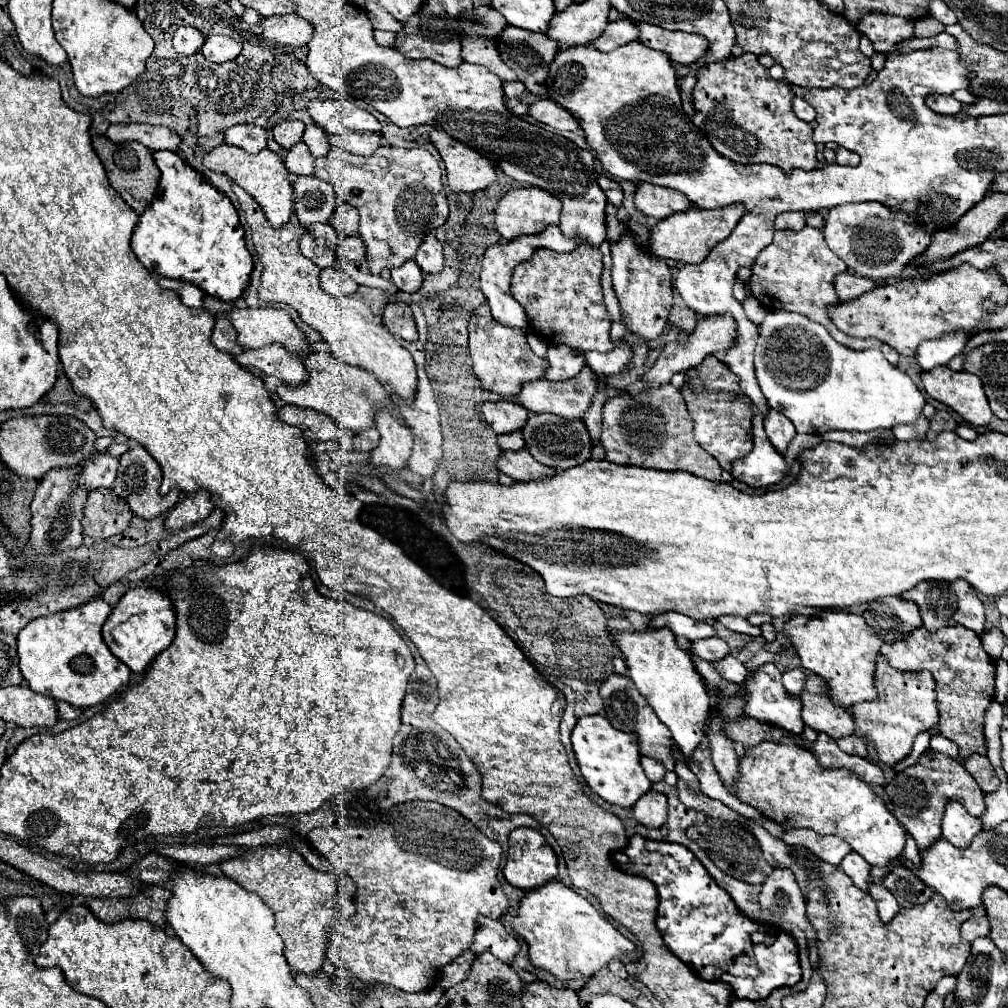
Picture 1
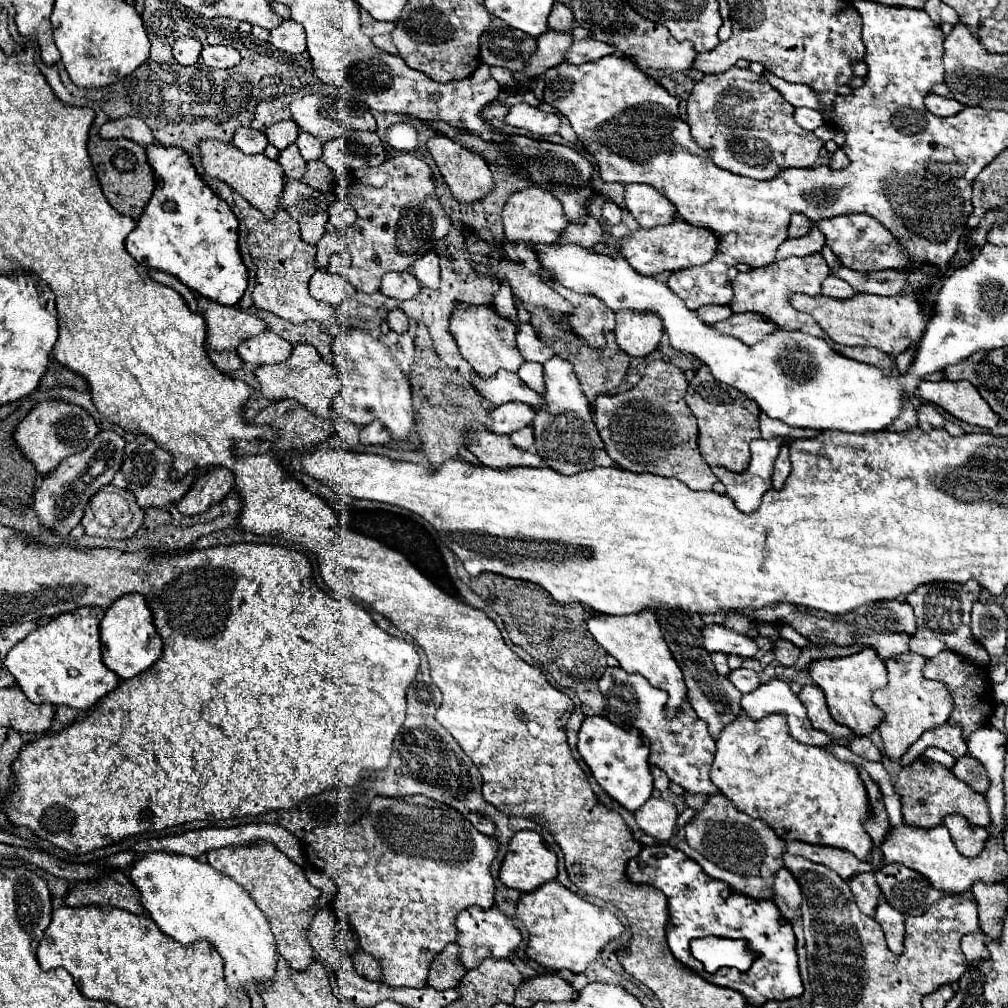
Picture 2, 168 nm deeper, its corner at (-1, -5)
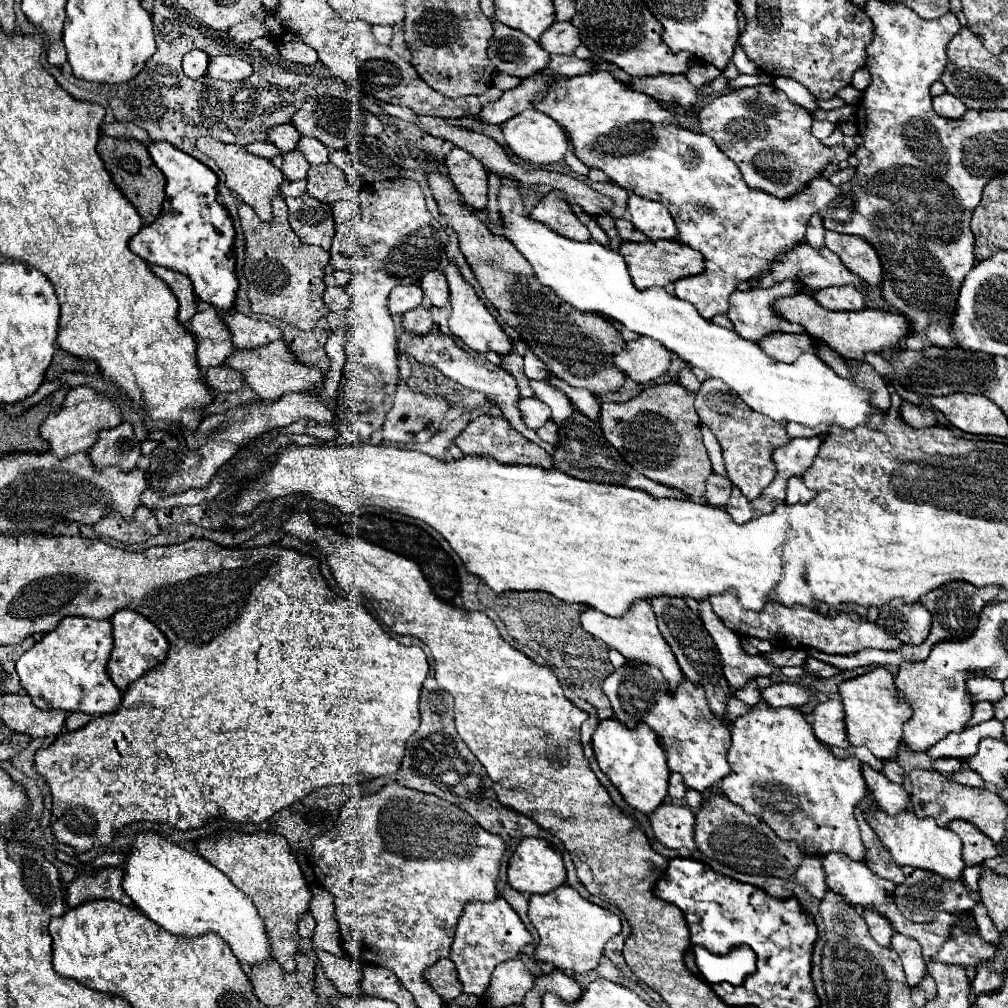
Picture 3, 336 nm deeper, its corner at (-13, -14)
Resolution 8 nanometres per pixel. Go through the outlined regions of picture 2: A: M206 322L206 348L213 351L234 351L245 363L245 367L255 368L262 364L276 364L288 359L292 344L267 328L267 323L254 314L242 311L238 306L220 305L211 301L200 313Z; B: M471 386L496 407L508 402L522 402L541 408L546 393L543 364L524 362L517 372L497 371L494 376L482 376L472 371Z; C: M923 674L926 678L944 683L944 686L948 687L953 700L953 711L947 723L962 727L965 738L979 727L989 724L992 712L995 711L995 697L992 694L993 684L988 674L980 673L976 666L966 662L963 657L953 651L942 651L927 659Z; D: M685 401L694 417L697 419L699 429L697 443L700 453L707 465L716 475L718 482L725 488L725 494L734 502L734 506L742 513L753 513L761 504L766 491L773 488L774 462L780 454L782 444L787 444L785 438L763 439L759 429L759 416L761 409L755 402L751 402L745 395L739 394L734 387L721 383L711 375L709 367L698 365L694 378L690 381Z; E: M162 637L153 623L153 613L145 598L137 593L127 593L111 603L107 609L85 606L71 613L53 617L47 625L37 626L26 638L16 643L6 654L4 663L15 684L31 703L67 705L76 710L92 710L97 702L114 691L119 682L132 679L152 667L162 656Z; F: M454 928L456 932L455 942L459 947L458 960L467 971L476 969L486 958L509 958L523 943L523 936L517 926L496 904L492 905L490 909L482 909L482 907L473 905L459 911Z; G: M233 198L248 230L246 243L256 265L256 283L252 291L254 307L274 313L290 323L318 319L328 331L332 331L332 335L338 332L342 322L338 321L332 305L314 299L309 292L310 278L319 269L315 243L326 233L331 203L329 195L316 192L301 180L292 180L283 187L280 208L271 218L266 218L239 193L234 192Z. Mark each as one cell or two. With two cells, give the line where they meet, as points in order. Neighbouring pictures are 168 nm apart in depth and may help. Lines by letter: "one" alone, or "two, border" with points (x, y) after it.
A: two, border (267, 328), (244, 339), (234, 349)
B: two, border (517, 372), (519, 377), (530, 388), (543, 396)
C: one
D: two, border (760, 438), (749, 445), (750, 462), (743, 471), (735, 473), (719, 465), (710, 467)
E: two, border (105, 610), (99, 622), (101, 660), (121, 679)
F: one
G: two, border (280, 207), (297, 223), (300, 237), (314, 245)

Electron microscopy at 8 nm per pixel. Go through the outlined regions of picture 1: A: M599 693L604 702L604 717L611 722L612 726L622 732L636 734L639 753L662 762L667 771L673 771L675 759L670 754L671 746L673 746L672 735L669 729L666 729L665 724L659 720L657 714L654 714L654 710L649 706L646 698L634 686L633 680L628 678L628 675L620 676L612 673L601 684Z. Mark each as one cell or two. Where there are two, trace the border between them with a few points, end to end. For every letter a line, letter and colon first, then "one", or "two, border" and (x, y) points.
A: one

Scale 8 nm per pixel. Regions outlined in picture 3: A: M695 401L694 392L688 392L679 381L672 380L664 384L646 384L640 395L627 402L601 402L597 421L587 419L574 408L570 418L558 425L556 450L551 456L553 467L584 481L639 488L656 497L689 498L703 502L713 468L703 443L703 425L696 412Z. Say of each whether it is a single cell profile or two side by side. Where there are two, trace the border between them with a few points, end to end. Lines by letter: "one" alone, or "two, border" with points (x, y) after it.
A: two, border (598, 420), (599, 428), (605, 439), (631, 467), (655, 481), (683, 491), (689, 497)

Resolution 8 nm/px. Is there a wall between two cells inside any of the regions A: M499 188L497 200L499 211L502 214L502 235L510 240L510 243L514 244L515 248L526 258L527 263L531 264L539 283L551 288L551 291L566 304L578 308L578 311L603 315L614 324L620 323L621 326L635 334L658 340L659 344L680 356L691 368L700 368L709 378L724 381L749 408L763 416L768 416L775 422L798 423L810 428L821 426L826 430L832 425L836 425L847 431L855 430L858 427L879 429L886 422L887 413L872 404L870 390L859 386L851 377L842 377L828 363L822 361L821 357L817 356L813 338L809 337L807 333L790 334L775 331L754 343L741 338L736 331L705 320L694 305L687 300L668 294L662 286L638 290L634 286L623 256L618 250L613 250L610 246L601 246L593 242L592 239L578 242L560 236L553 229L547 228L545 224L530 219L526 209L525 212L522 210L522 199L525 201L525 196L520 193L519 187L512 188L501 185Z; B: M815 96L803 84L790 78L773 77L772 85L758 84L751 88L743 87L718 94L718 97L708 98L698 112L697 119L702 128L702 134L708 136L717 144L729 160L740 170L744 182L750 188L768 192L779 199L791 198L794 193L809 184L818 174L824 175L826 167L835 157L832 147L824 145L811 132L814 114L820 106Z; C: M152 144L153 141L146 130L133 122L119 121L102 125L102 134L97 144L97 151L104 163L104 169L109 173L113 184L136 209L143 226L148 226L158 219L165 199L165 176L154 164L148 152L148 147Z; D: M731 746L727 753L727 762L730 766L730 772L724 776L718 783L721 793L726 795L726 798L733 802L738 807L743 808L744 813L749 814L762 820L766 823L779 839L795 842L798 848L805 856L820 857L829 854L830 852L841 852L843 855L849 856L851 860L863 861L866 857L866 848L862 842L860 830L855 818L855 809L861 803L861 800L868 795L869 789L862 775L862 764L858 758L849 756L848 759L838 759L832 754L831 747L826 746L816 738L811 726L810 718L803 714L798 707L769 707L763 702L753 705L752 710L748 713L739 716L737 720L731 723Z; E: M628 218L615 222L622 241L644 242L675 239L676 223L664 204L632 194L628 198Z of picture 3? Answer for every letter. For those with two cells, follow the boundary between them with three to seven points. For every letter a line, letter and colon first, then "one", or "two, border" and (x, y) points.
A: two, border (757, 343), (766, 354), (784, 362), (793, 361), (803, 351), (816, 353)
B: two, border (772, 85), (791, 100), (810, 114)
C: two, border (102, 134), (124, 139), (135, 139), (147, 147)
D: one
E: two, border (628, 218), (638, 229), (648, 239)

